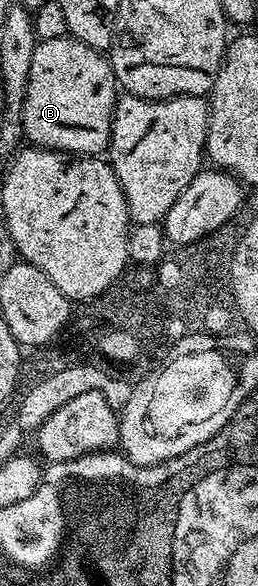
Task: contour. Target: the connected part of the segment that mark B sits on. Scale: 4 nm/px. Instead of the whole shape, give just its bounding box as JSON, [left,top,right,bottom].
[23,36,117,155]

